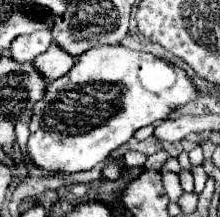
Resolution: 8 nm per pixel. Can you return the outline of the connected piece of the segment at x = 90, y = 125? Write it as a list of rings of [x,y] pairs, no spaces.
[[[102,45],[90,49],[76,59],[70,73],[46,85],[46,95],[34,105],[28,125],[30,137],[26,143],[26,155],[22,155],[20,163],[28,165],[30,161],[32,165],[48,173],[88,171],[100,161],[108,159],[140,127],[154,125],[166,119],[178,105],[184,105],[192,99],[196,99],[196,87],[192,85],[188,75],[180,67],[158,59],[152,53],[134,51],[122,45]]]

